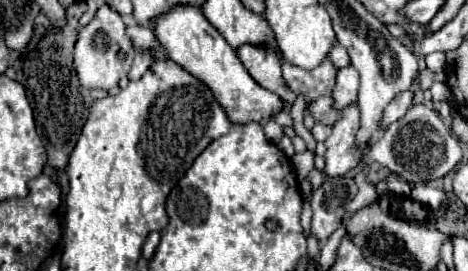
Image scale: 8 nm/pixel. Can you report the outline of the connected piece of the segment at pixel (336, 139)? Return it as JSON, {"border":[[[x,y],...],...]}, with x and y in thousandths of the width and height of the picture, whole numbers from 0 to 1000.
{"border":[[[748,387],[731,410],[726,439],[714,454],[709,498],[692,520],[697,528],[697,572],[692,572],[692,624],[688,646],[697,653],[731,653],[748,624],[756,624],[769,587],[774,557],[756,542],[756,498],[765,483],[765,395]]]}

